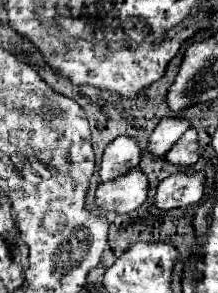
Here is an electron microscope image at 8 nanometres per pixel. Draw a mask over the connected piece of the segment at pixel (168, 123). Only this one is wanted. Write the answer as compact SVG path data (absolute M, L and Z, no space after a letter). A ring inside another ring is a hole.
M161 118L149 138L149 150L157 156L165 156L165 152L169 152L179 136L183 136L189 128L191 122L187 118Z

